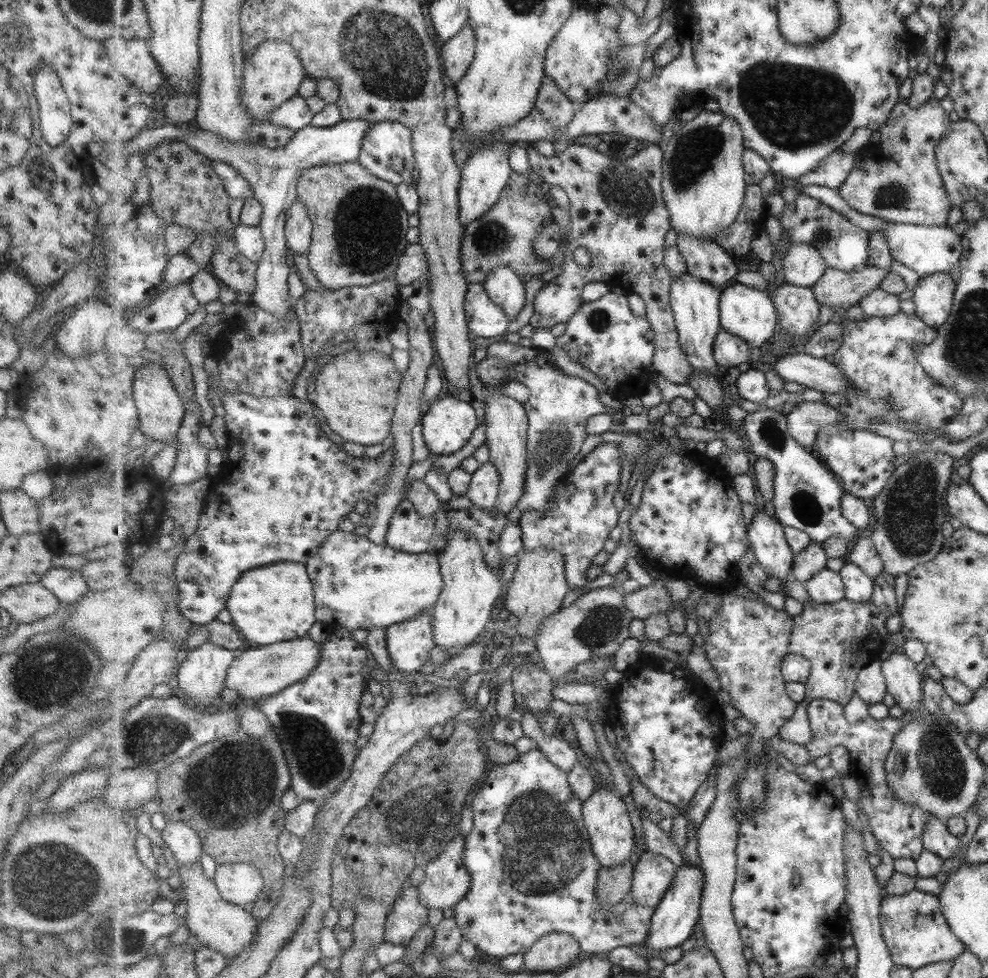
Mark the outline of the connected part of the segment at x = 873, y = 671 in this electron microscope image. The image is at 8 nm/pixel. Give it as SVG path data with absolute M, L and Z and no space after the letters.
M881 657L874 658L869 666L862 669L856 685L856 694L867 704L873 705L883 702L888 692L888 684L883 672Z

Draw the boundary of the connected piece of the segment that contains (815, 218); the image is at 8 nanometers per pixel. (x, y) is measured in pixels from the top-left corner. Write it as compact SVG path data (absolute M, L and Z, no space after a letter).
M800 194L793 202L793 206L787 205L781 217L783 232L788 233L786 241L791 245L795 243L811 243L816 246L828 262L828 266L845 272L857 271L868 265L870 259L870 232L855 226L847 216L833 210L807 196Z

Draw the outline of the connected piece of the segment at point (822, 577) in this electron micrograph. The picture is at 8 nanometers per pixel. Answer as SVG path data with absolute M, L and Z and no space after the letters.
M823 570L806 584L810 599L816 603L831 604L846 599L846 586L840 572Z

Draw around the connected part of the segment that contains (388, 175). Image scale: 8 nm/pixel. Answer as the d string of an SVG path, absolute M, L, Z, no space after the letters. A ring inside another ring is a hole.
M381 122L371 124L371 129L367 133L367 137L363 139L362 151L359 156L359 162L368 168L373 174L379 178L385 179L387 182L392 182L394 185L414 183L413 176L415 176L415 169L418 168L413 130L399 122ZM399 156L404 163L404 170L397 173L391 169L391 157Z

